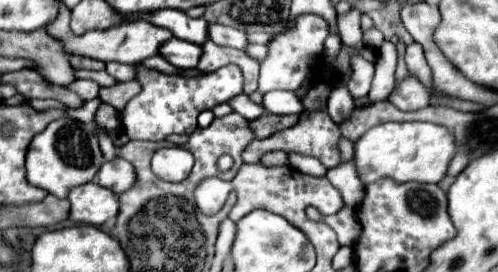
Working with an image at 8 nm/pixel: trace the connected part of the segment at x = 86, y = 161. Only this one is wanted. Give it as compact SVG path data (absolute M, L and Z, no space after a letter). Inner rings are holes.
M60 118L54 120L52 124L48 124L48 128L44 132L40 132L38 136L34 136L28 154L26 154L26 170L28 170L28 182L44 188L46 192L58 196L58 198L66 198L68 192L74 186L92 182L96 172L100 170L104 158L98 146L98 138L94 136L92 128L74 120L74 118Z

